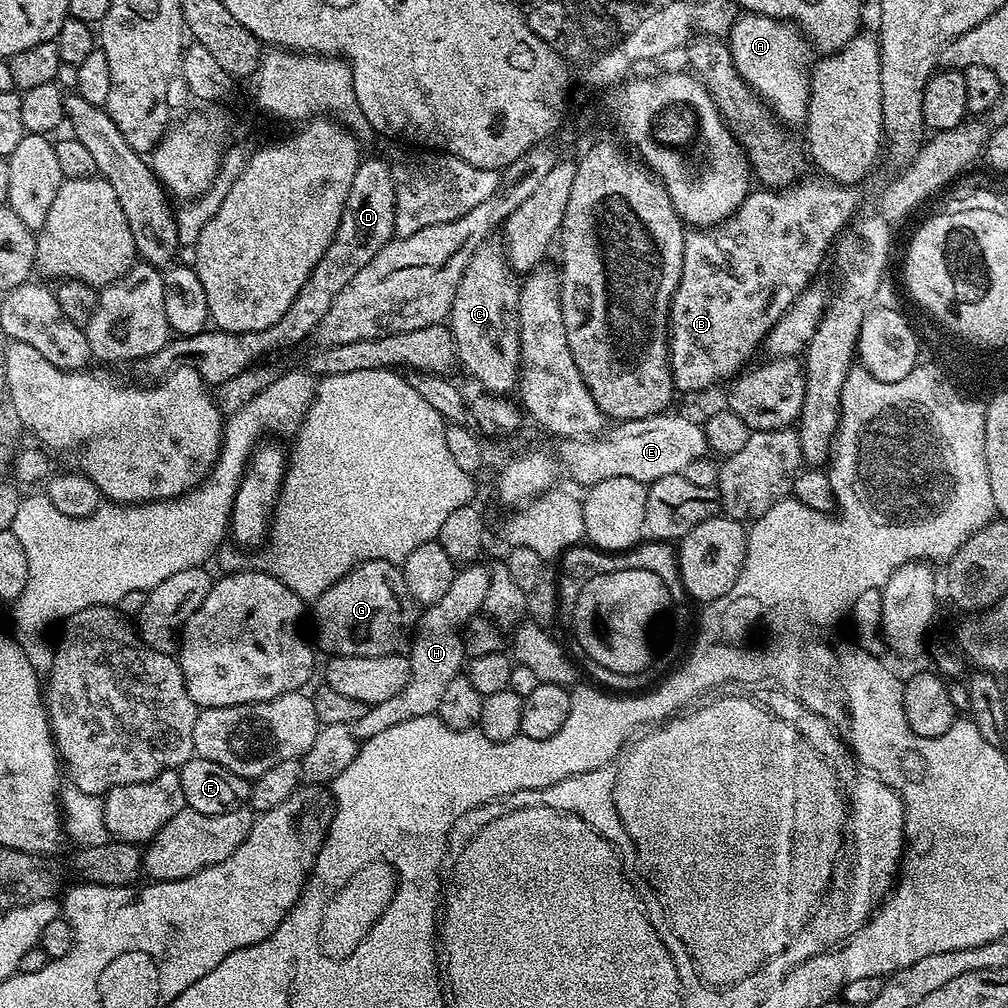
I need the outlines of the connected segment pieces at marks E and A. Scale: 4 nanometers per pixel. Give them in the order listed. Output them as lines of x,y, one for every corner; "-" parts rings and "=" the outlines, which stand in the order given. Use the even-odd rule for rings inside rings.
663,412
646,419
619,421
607,434
595,436
567,437
561,444
559,463
568,470
573,480
589,488
608,478
632,477
643,484
651,484
664,475
683,473
694,458
707,455
708,447
703,425
686,416
=
744,14
733,24
726,43
740,79
766,102
777,117
798,122
805,119
808,113
810,44
791,23
777,20
775,16

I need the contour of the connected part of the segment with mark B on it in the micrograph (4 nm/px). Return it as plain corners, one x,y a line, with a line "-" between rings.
812,180
809,184
805,182
797,182
791,188
783,190
756,190
749,191
747,198
740,204
739,210
735,214
728,217
723,224
719,225
715,230
712,228
697,228
684,233
684,257
682,258
682,278
678,282
678,286
674,290
674,298
672,299
672,309
668,311
668,323
670,325
670,335
668,337
668,361
672,367
672,383
675,391
690,392
697,394
705,388
711,388
719,385
720,380
731,381
733,377
740,374
749,367
752,355
756,351
761,351
762,345
765,343
767,336
770,334
772,327
787,312
787,308
794,302
796,298
810,284
817,279
816,271
820,268
820,263
824,260
824,251
833,247
834,241
845,231
848,219
852,216
852,211
856,208
860,196
855,187
852,186
830,186
832,188
823,188
818,181

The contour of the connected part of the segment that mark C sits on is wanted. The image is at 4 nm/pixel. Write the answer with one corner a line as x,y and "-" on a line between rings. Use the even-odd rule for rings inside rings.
485,242
470,258
462,274
462,282
456,291
450,313
452,341
456,343
456,354
459,363
481,384
481,389
492,394
515,393
520,378
520,319
516,316
516,307
520,301
520,284
517,273
512,271
511,264
504,250
503,243

